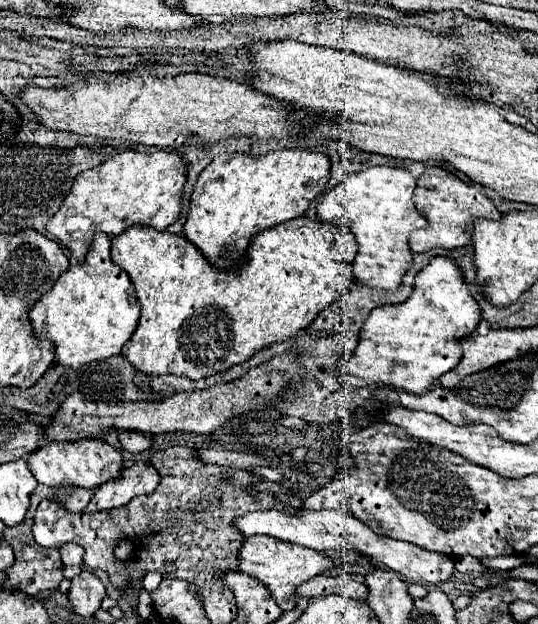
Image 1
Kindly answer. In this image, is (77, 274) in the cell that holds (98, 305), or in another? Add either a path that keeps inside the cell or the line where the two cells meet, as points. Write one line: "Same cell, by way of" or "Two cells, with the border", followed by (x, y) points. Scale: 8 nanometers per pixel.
Same cell, by way of (87, 290)

